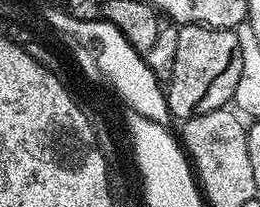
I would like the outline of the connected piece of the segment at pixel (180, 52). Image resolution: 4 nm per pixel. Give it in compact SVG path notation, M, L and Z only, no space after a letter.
M183 24L176 38L176 62L172 78L165 85L166 101L171 117L185 122L200 114L227 107L234 99L240 79L239 39L229 28L209 28L206 24Z

